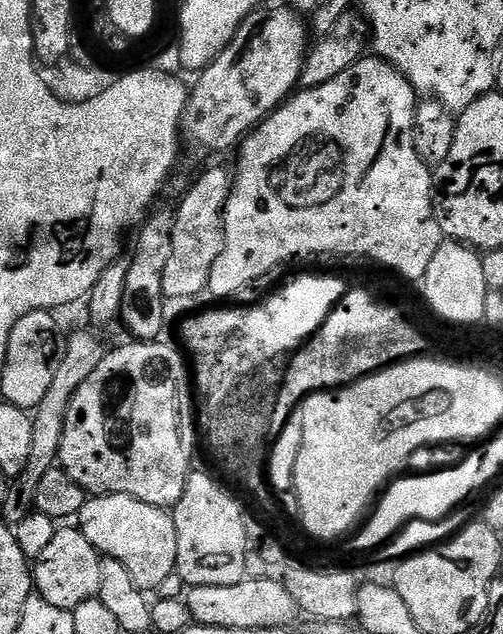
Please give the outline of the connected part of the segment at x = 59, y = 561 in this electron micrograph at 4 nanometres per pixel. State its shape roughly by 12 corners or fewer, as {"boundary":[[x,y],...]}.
{"boundary":[[78,527],[34,557],[34,591],[73,610],[98,597],[103,556]]}

